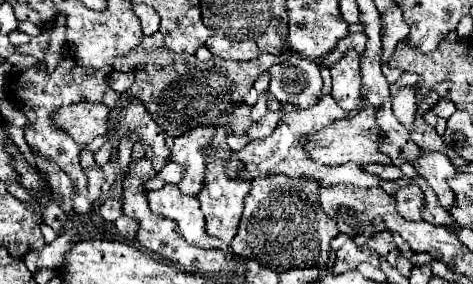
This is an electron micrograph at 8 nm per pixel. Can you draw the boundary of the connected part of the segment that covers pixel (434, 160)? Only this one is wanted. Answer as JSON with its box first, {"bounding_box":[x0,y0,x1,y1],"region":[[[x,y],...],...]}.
{"bounding_box":[412,153,456,211],"region":[[[420,153],[420,159],[412,163],[416,171],[428,181],[428,185],[434,189],[438,203],[450,211],[456,203],[456,193],[448,185],[448,177],[456,173],[450,159],[442,153]]]}

